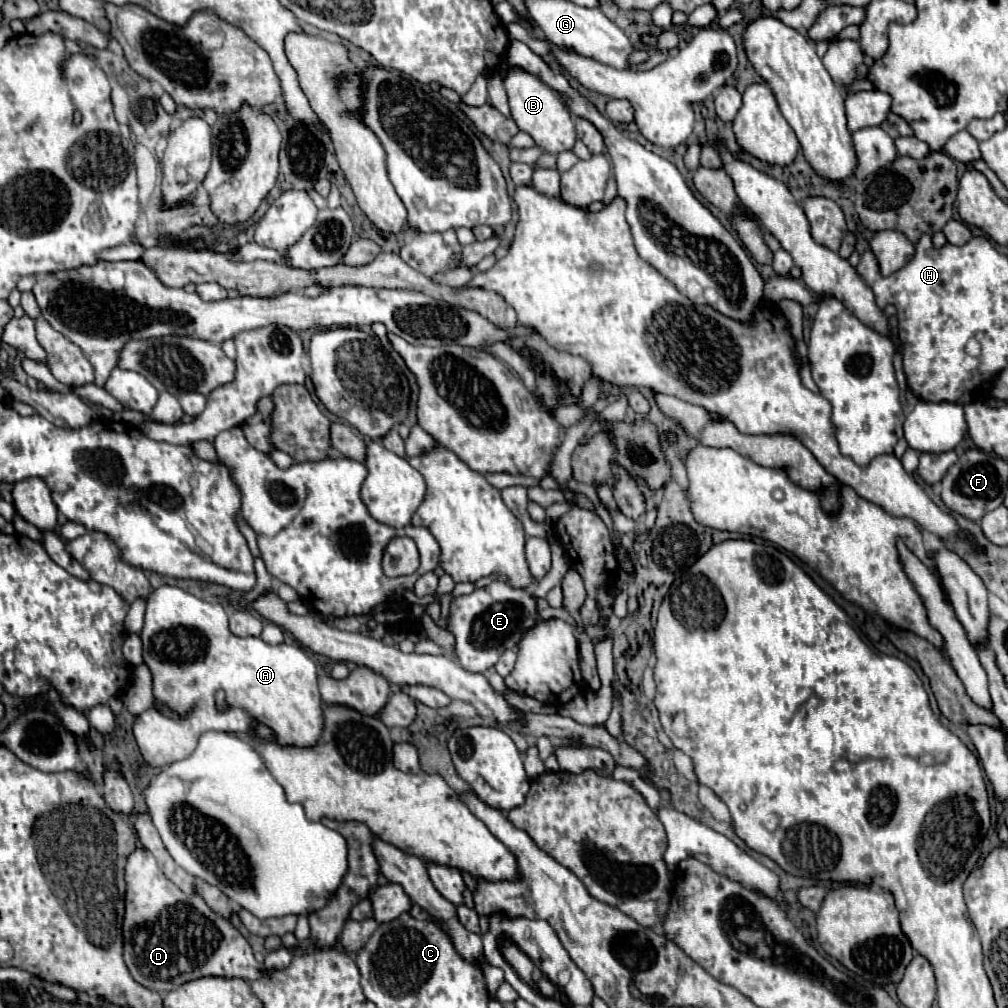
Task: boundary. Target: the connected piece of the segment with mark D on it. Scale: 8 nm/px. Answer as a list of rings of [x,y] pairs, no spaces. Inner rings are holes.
[[[138,847],[134,853],[130,853],[126,863],[126,915],[124,915],[124,959],[132,973],[132,977],[144,985],[146,989],[152,989],[156,993],[168,993],[188,981],[194,981],[198,977],[240,977],[246,981],[256,981],[264,973],[264,965],[258,963],[252,955],[250,943],[242,937],[242,933],[222,915],[212,911],[206,901],[192,893],[184,893],[180,887],[176,887],[158,867],[156,859],[148,849]]]

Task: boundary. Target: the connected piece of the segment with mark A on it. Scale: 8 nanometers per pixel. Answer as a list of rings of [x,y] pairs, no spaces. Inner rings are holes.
[[[162,585],[158,589],[154,589],[146,601],[146,617],[144,617],[144,629],[142,629],[142,657],[144,657],[144,665],[148,665],[150,673],[152,673],[152,691],[154,691],[154,703],[150,709],[142,711],[140,715],[134,715],[134,725],[132,725],[132,731],[134,731],[134,737],[136,737],[136,743],[138,743],[138,749],[144,757],[144,761],[150,765],[150,767],[164,767],[164,765],[170,765],[178,759],[184,759],[188,757],[196,743],[198,743],[198,737],[206,731],[226,731],[226,733],[236,733],[236,735],[242,735],[242,737],[252,737],[252,729],[256,725],[266,725],[272,729],[272,739],[276,741],[276,745],[280,747],[314,747],[318,745],[318,739],[324,731],[324,715],[322,715],[322,699],[320,699],[320,693],[318,693],[318,675],[316,675],[316,665],[314,661],[306,655],[306,651],[300,647],[300,645],[286,645],[286,643],[280,643],[280,645],[268,645],[264,643],[260,637],[236,637],[228,631],[228,615],[224,611],[224,607],[220,603],[208,603],[208,601],[202,601],[186,591],[182,591],[180,587],[170,587],[170,585]],[[216,691],[224,691],[226,693],[226,709],[218,709],[216,703],[214,703],[214,695]],[[156,705],[168,705],[168,709],[172,709],[178,719],[172,719],[168,715],[164,715]]]

